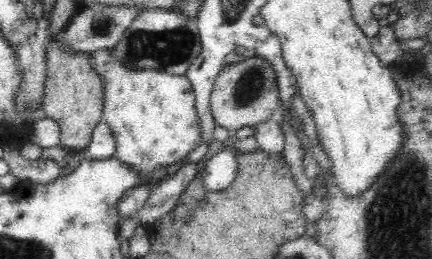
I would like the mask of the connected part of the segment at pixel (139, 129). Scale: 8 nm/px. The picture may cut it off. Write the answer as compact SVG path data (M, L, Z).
M105 48L101 53L90 54L92 68L103 78L104 98L101 121L104 121L112 131L116 151L113 157L126 163L139 175L148 177L150 183L152 173L162 167L176 165L186 159L198 145L201 144L201 119L196 112L196 99L191 82L182 76L172 76L166 72L153 70L128 70L126 64L120 64L111 55L111 49Z

